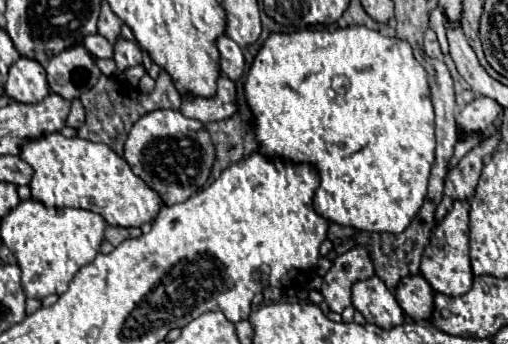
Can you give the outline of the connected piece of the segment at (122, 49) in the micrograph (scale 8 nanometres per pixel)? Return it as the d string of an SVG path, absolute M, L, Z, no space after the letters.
M117 37L113 43L113 61L117 63L117 73L125 73L129 67L141 63L141 49L137 43L129 43L123 37Z

